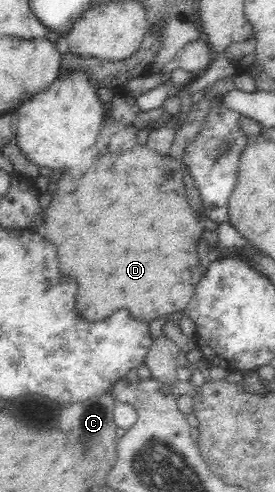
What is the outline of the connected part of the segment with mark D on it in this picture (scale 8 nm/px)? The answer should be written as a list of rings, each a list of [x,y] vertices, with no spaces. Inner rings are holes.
[[[146,145],[119,154],[98,154],[96,158],[89,172],[80,177],[63,173],[42,223],[47,230],[45,238],[57,246],[61,274],[75,278],[79,284],[79,292],[75,296],[77,314],[91,322],[103,320],[119,308],[127,308],[133,318],[147,324],[165,316],[178,317],[195,294],[197,283],[204,274],[197,256],[197,242],[202,237],[201,226],[196,212],[191,210],[187,202],[180,159],[170,155],[157,156]],[[155,284],[175,284],[177,300],[171,302],[169,298],[151,298],[149,288]]]

